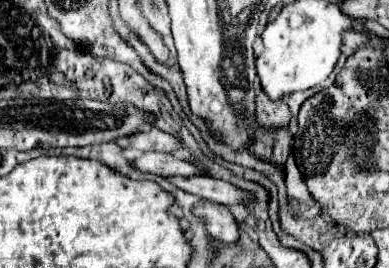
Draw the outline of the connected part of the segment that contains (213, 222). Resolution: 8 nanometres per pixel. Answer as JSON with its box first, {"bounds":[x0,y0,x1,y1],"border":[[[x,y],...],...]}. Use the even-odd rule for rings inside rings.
{"bounds":[193,202,239,244],"border":[[[201,202],[193,208],[193,214],[205,220],[207,230],[213,238],[217,238],[223,244],[237,244],[239,242],[239,224],[229,212],[229,208],[215,202]]]}

